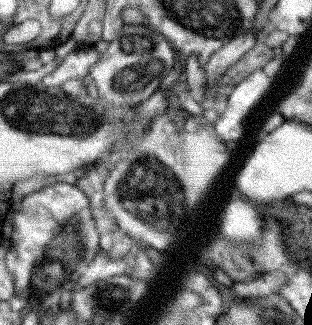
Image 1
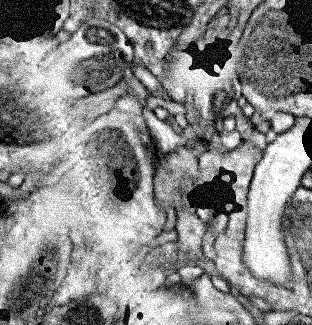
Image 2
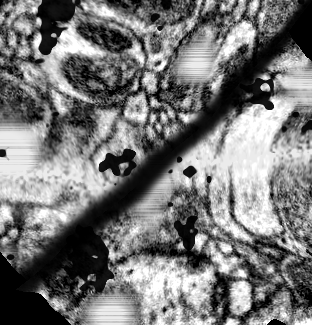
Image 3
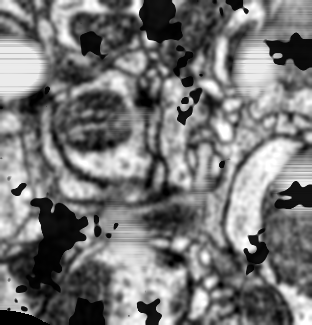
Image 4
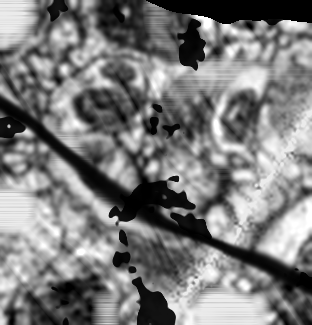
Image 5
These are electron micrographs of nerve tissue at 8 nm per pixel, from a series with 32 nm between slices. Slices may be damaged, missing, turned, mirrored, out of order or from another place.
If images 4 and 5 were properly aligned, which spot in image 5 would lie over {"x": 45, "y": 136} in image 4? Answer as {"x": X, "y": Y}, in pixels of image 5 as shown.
{"x": 76, "y": 183}

